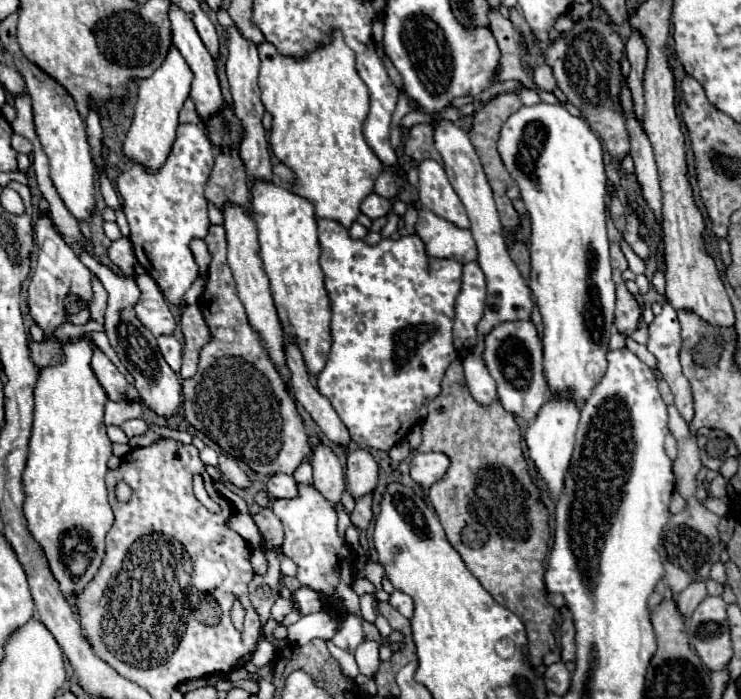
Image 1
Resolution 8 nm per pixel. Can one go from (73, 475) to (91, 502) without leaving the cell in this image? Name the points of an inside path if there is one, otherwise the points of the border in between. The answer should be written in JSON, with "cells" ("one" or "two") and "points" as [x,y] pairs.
{"cells":"one","points":[[77,490]]}

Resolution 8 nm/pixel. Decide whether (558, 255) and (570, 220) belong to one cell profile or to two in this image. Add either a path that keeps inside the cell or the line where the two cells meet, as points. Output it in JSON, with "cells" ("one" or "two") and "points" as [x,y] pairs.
{"cells":"one","points":[[559,238]]}

